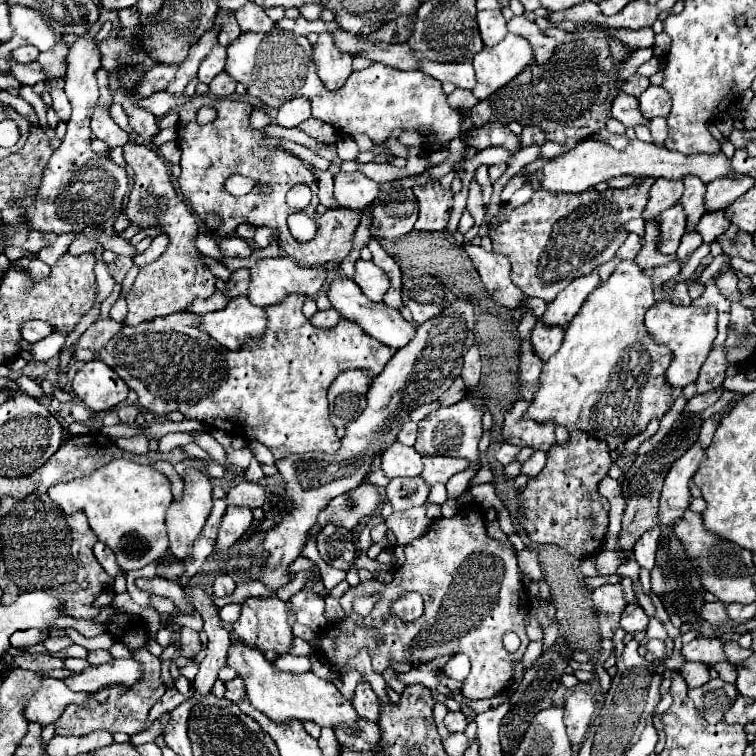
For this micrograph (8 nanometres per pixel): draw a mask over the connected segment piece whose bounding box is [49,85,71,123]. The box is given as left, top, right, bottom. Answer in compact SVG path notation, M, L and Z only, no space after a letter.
M55 85L55 87L51 87L49 93L51 93L51 97L53 97L53 109L55 109L55 113L59 115L61 121L67 123L67 119L69 119L69 115L71 115L71 103L69 103L69 99L67 99L63 87L61 87L61 85Z

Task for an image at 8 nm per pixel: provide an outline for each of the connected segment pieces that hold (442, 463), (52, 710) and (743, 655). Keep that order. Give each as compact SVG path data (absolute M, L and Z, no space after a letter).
M425 455L423 457L423 463L425 463L425 469L423 469L421 477L429 485L447 483L449 477L453 477L455 473L465 471L469 467L479 469L479 465L475 465L475 463L469 463L469 461L463 461L463 459L453 459L453 457L427 457Z
M45 677L41 681L37 693L33 693L33 697L25 703L23 715L27 721L35 721L39 725L49 725L49 723L55 723L63 715L63 709L69 703L85 705L87 697L89 697L87 693L71 691L59 679Z
M727 641L725 643L725 655L727 655L727 659L733 665L739 665L739 663L743 663L745 659L749 659L753 655L753 649L751 647L749 649L743 649L737 641Z

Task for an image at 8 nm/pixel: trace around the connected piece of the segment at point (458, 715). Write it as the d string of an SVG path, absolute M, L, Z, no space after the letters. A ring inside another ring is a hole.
M449 711L447 717L443 719L443 725L445 725L449 731L465 731L465 727L467 727L467 717L465 717L461 711Z

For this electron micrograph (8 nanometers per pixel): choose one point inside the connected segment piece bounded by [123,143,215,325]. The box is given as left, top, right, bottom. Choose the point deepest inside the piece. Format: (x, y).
(170, 284)

